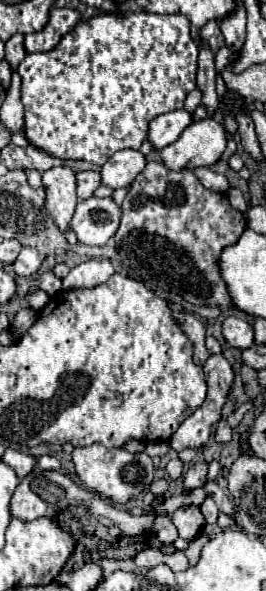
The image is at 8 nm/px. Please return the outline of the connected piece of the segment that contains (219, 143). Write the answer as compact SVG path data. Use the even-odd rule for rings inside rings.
M212 117L192 123L176 143L162 149L162 161L168 169L196 169L218 163L226 151L226 129Z

